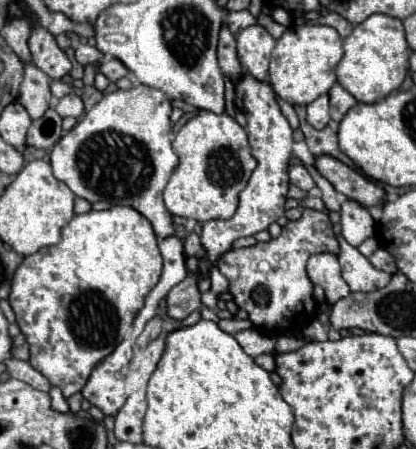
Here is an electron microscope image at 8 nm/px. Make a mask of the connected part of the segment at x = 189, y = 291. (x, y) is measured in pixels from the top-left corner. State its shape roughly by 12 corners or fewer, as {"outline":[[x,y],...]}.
{"outline":[[195,274],[171,288],[167,314],[175,320],[199,310]]}

